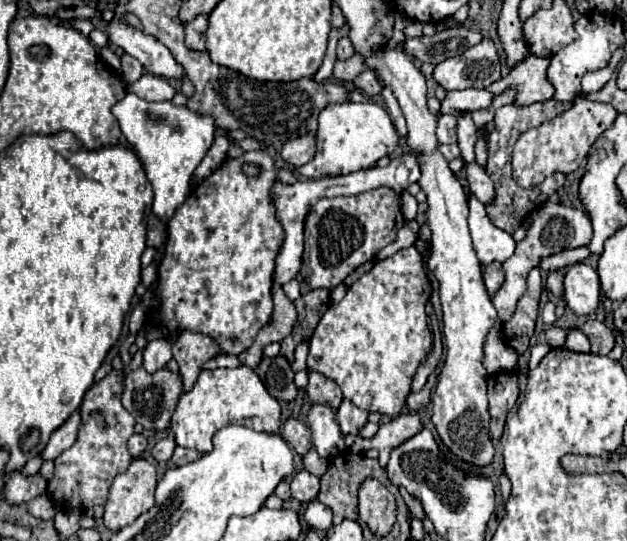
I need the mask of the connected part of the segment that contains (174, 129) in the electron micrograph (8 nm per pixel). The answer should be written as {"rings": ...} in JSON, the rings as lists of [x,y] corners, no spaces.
{"rings":[[[132,92],[112,106],[112,114],[118,118],[122,134],[144,164],[154,190],[152,210],[166,224],[190,194],[190,178],[214,142],[214,120],[210,116],[198,116],[186,106],[178,108],[172,102],[146,102]]]}

